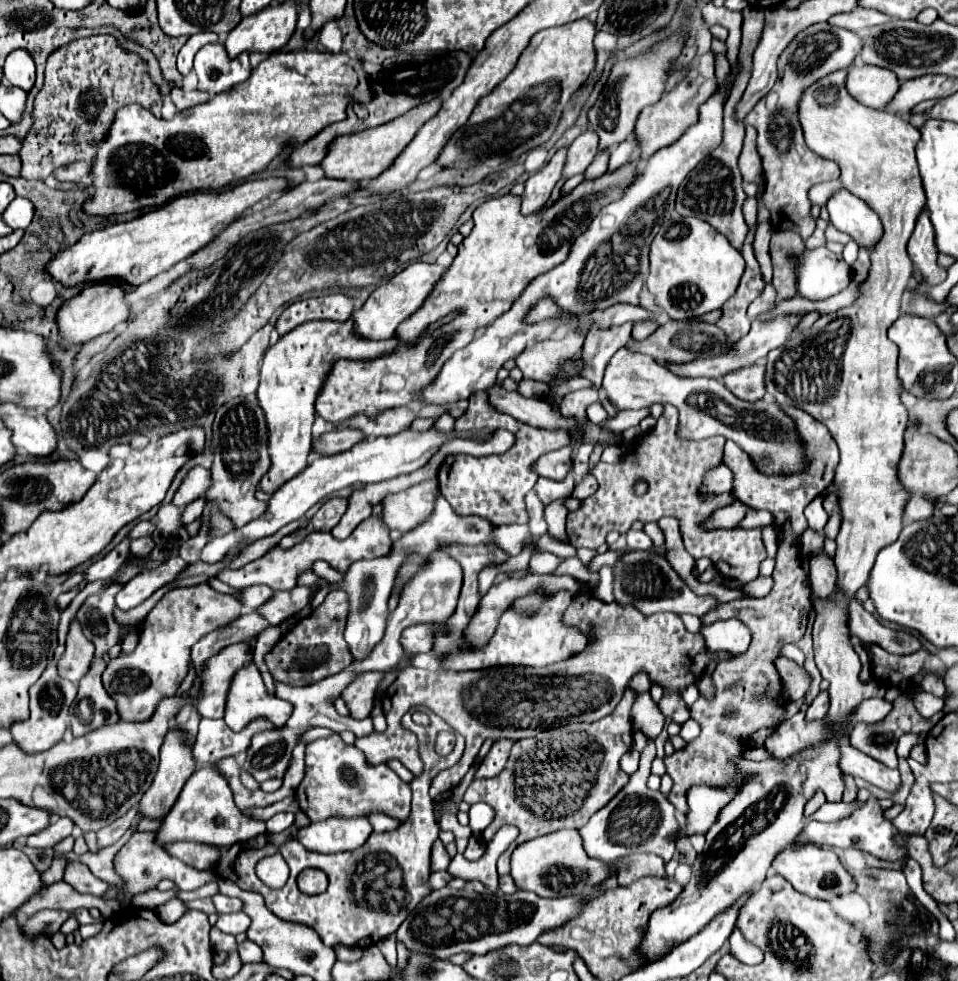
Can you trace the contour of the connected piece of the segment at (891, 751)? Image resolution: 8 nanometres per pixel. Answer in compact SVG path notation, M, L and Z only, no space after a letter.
M899 696L895 700L893 712L885 720L871 726L857 724L849 736L851 744L857 746L861 752L869 754L871 758L883 762L885 766L897 768L897 754L895 754L897 740L907 732L917 730L919 734L919 732L931 730L933 726L929 720L925 720L919 714L915 722L915 712L911 710L909 702L913 700L909 700L907 696Z

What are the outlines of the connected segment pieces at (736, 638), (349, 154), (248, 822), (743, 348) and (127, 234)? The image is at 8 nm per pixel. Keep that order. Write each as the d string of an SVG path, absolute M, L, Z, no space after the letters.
M736 618L703 624L701 634L705 638L707 650L711 653L725 650L733 654L741 654L747 652L751 640L749 628Z
M431 100L417 108L411 108L407 114L403 114L391 122L385 122L377 128L369 128L369 130L363 130L357 134L347 134L347 136L335 138L329 148L329 154L321 162L325 176L339 178L339 180L359 180L359 182L377 178L381 172L385 172L385 168L393 166L397 156L407 148L407 144L419 132L421 124L431 120L439 112L439 108L441 108L441 100Z
M203 766L195 770L193 776L187 780L159 832L161 832L159 840L165 844L169 840L173 842L193 840L193 842L209 842L215 846L231 846L235 842L245 842L257 834L263 834L265 822L243 816L233 802L229 782L215 768Z
M779 318L779 320L773 320L773 322L753 320L749 334L745 338L741 338L737 344L733 344L733 348L729 352L709 356L709 358L701 358L701 360L693 360L693 362L687 362L687 364L671 364L671 366L667 366L667 370L671 370L675 376L683 376L683 378L697 378L697 376L721 378L727 372L739 370L739 368L749 366L749 364L765 364L765 356L771 350L775 350L781 344L785 344L785 340L789 338L791 332L793 332L793 326L789 324L789 318Z
M267 178L267 180L249 180L243 182L235 188L227 188L221 192L195 192L195 194L185 194L179 198L173 198L169 204L151 210L131 222L121 222L121 224L111 224L107 228L95 230L91 234L85 234L75 246L61 250L51 262L49 262L49 274L55 276L57 280L61 280L65 286L75 286L77 282L85 282L85 280L123 280L129 284L143 284L147 280L151 280L153 276L169 270L171 266L175 266L177 262L189 258L193 252L197 252L199 248L203 248L205 244L209 244L209 240L213 240L215 236L215 226L217 224L225 224L229 226L231 222L239 220L253 204L261 202L263 198L267 198L271 192L285 192L289 188L289 180L287 178Z

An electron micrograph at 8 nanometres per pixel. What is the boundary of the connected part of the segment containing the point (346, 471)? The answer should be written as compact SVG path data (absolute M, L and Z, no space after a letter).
M427 428L423 432L417 430L407 430L395 436L381 436L381 438L367 438L361 444L355 444L351 450L341 452L341 454L333 454L333 456L319 456L313 460L313 464L309 464L301 474L297 474L293 480L289 480L289 484L283 484L267 502L267 510L253 522L245 524L243 528L239 528L237 532L229 532L225 536L219 538L211 538L207 542L207 546L201 550L199 560L205 564L215 564L227 558L227 554L231 550L241 552L243 548L251 546L253 542L273 536L279 528L283 528L285 524L293 522L293 520L301 520L305 516L305 512L321 502L323 498L327 498L329 494L345 488L345 486L353 486L357 482L361 484L369 484L369 482L381 482L387 478L395 478L399 474L411 474L423 466L429 464L429 460L433 458L433 454L449 440L455 438L467 438L467 440L477 440L477 442L485 442L493 436L493 428L483 428L477 432L437 432L437 428Z

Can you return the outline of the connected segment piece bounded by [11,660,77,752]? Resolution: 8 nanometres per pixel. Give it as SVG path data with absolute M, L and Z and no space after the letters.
M53 660L41 674L41 678L31 686L29 694L31 694L31 716L27 720L17 720L11 726L11 734L15 738L15 744L21 746L25 752L41 752L51 748L63 738L67 730L69 708L77 696L77 686L57 674L57 662Z

